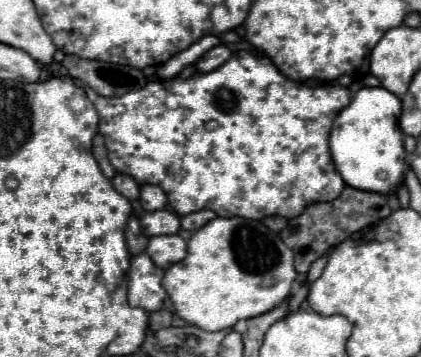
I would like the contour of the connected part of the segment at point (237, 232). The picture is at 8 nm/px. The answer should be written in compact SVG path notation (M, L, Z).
M217 217L189 239L187 257L167 269L163 277L163 287L183 321L187 321L189 325L197 325L203 331L221 331L233 327L239 319L263 315L285 303L291 295L291 285L295 277L297 271L293 267L293 251L281 241L277 233L267 229L261 221L247 221L241 217Z

